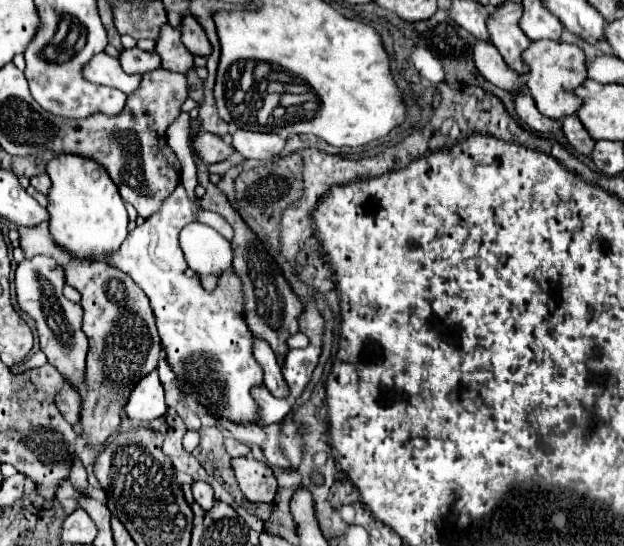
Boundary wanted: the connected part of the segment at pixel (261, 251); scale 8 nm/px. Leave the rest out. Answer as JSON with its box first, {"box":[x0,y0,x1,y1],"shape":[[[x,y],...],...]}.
{"box":[194,158,302,368],"shape":[[[194,158],[194,160],[196,160],[196,168],[198,168],[198,184],[202,184],[206,188],[206,194],[200,198],[202,208],[222,214],[230,222],[230,226],[234,228],[234,242],[232,242],[234,270],[242,278],[242,284],[244,284],[248,328],[252,334],[256,334],[258,338],[264,338],[272,346],[274,354],[278,356],[280,368],[282,368],[286,352],[288,352],[286,340],[298,332],[296,318],[302,312],[302,302],[294,294],[294,290],[290,288],[288,280],[284,278],[278,262],[268,254],[264,242],[256,234],[252,234],[252,230],[248,230],[248,226],[244,226],[244,220],[240,218],[240,214],[236,214],[236,210],[232,210],[228,198],[208,180],[208,176],[210,176],[208,166],[204,162],[198,162],[198,158]]]}

